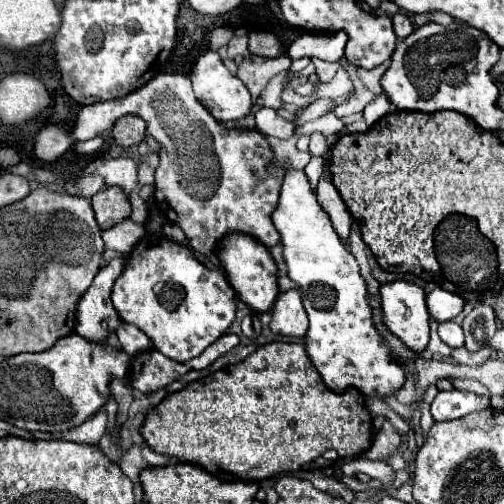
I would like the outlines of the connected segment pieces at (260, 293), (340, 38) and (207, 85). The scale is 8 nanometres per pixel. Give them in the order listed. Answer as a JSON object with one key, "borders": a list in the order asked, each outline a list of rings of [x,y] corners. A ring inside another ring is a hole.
{"borders":[[[[228,234],[218,244],[216,256],[220,258],[220,262],[226,270],[230,286],[236,290],[236,294],[242,302],[246,302],[254,312],[268,312],[274,306],[276,296],[280,294],[278,280],[276,280],[278,268],[276,268],[272,254],[266,250],[266,246],[262,246],[262,242],[258,242],[246,234]]],[[[344,32],[302,34],[288,48],[288,56],[292,60],[308,56],[308,58],[320,58],[320,60],[326,60],[326,62],[336,62],[336,60],[342,60],[342,50],[344,50],[346,40],[348,38],[346,38]]],[[[206,52],[204,56],[198,58],[194,72],[192,72],[192,86],[194,86],[194,94],[196,98],[206,106],[206,110],[216,118],[216,120],[238,120],[250,114],[252,110],[252,100],[250,100],[250,92],[246,90],[246,86],[242,86],[242,82],[238,82],[236,76],[232,76],[228,72],[228,68],[222,64],[218,52]]]]}

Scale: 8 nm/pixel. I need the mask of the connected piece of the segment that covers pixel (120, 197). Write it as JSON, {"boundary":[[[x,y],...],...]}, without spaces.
{"boundary":[[[108,186],[102,192],[94,194],[92,196],[92,208],[94,208],[94,214],[96,214],[98,226],[102,230],[112,228],[114,224],[128,218],[130,212],[132,212],[128,196],[118,186],[112,186],[112,188]]]}

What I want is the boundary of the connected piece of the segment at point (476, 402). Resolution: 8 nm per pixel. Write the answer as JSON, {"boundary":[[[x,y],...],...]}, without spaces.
{"boundary":[[[450,390],[450,392],[438,392],[434,398],[430,412],[436,422],[440,420],[452,420],[452,418],[462,418],[470,412],[484,410],[490,406],[488,396],[476,396],[472,392],[462,392],[462,390]]]}

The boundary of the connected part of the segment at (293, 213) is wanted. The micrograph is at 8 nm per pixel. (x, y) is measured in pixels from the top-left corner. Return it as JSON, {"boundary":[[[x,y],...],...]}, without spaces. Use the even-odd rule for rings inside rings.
{"boundary":[[[290,168],[284,176],[280,202],[272,214],[272,222],[282,236],[288,276],[302,288],[302,302],[310,318],[304,346],[324,384],[334,392],[356,388],[362,396],[394,396],[402,390],[406,372],[394,362],[392,348],[374,328],[368,290],[360,276],[358,262],[344,242],[340,242],[302,170]]]}

